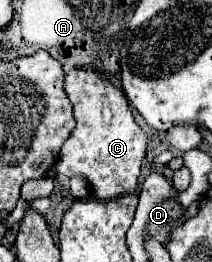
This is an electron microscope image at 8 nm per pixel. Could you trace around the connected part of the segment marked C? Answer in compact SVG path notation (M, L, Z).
M76 68L68 72L64 90L74 106L76 128L62 146L56 170L64 176L86 178L94 198L118 198L136 192L148 138L136 124L124 92L116 88L102 70L98 72L92 68Z

